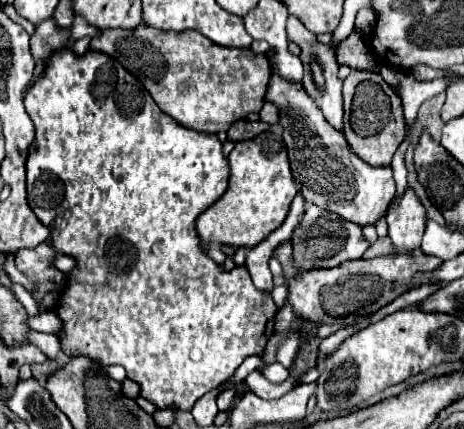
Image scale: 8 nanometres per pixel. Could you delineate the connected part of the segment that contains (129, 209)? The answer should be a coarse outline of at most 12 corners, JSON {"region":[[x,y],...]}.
{"region":[[103,52],[25,94],[67,356],[189,412],[277,306],[203,252],[221,140]]}

